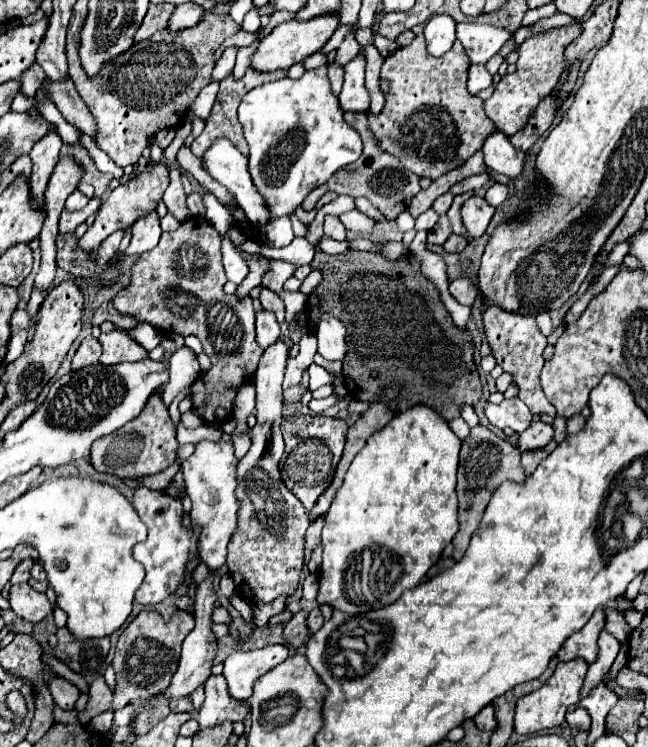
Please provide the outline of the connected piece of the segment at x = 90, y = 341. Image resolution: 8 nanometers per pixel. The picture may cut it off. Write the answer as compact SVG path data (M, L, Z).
M86 336L78 348L78 352L72 358L72 370L80 370L92 364L98 364L100 358L100 344L94 336Z

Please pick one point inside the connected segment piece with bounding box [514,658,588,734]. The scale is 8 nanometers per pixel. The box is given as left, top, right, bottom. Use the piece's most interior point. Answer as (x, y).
(545, 708)

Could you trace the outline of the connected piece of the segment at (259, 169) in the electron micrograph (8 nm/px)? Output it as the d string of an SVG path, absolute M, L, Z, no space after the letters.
M326 64L304 72L298 80L282 78L250 90L238 108L240 124L250 146L248 172L258 194L270 210L270 220L290 216L310 190L318 188L342 166L352 164L362 154L362 140L350 128L332 94Z

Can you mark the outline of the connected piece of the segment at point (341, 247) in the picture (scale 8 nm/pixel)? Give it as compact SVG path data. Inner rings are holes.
M324 236L324 240L318 240L318 248L326 254L344 254L350 250L346 242L334 242L332 238L326 238L326 236Z

